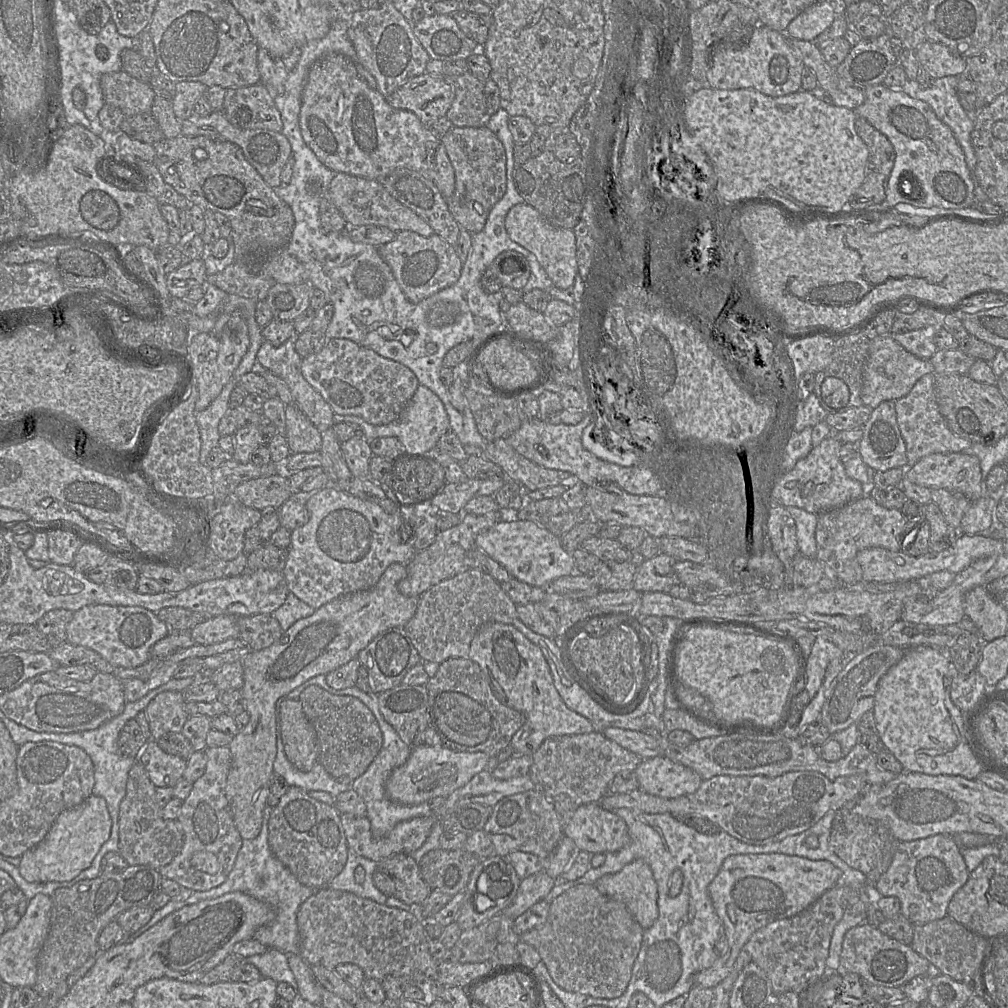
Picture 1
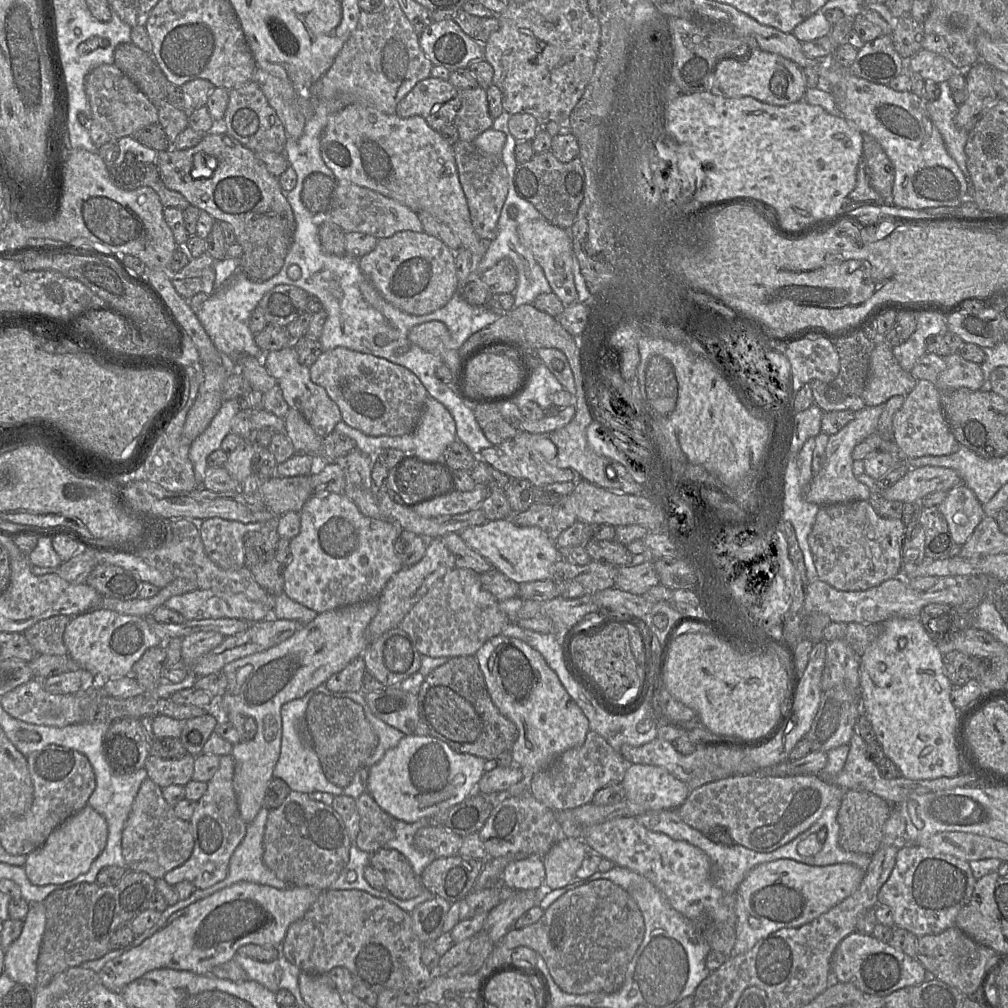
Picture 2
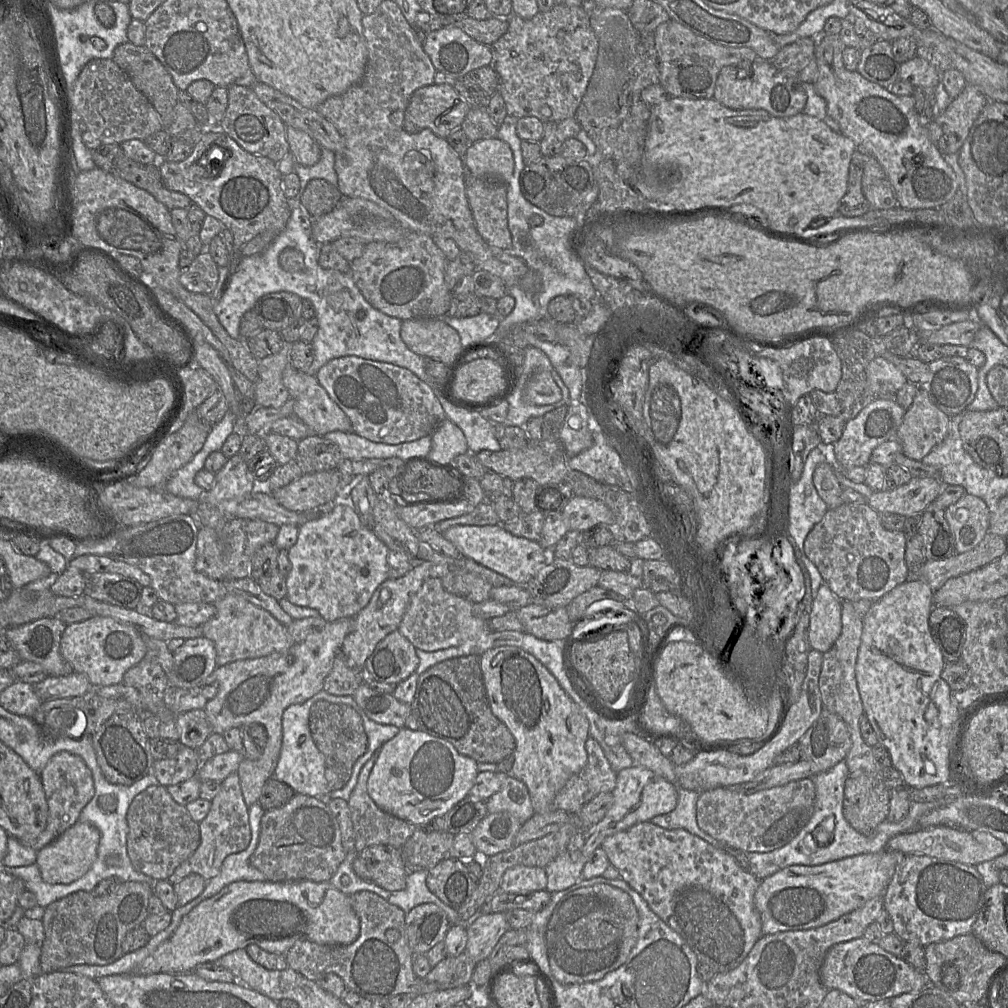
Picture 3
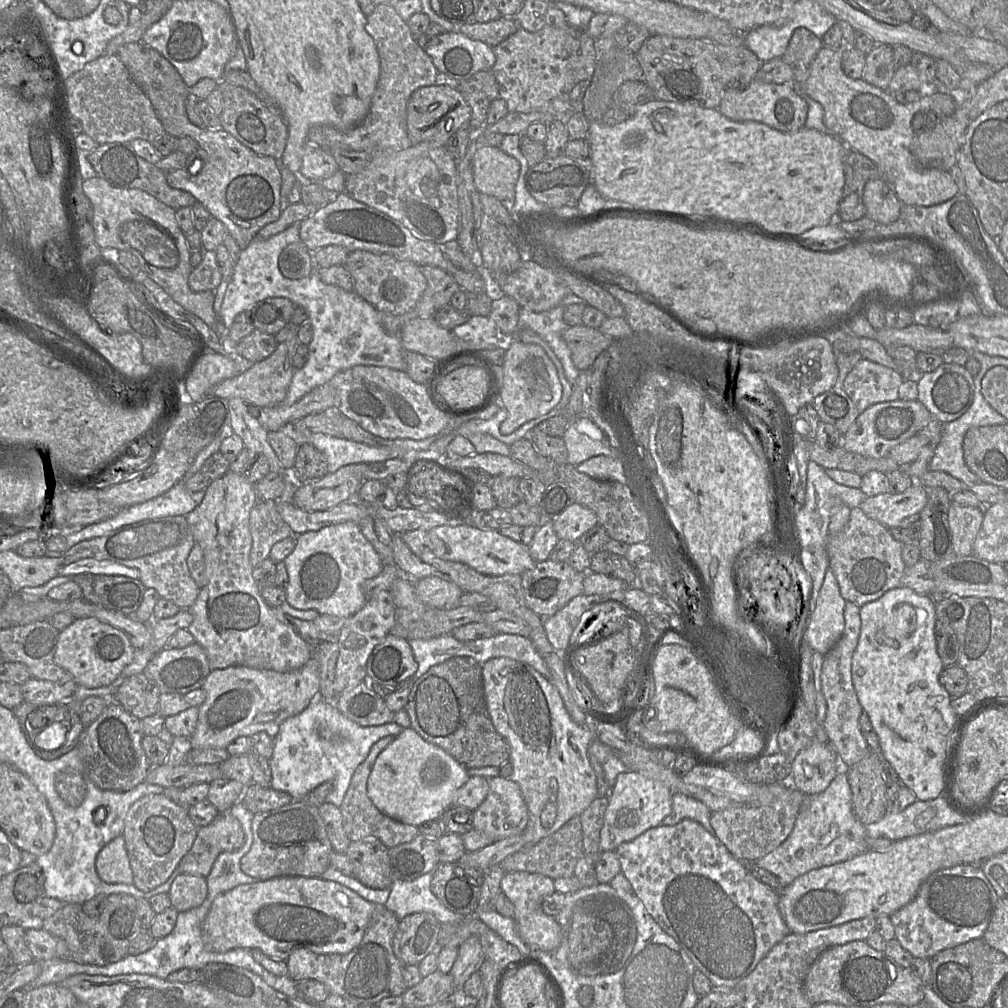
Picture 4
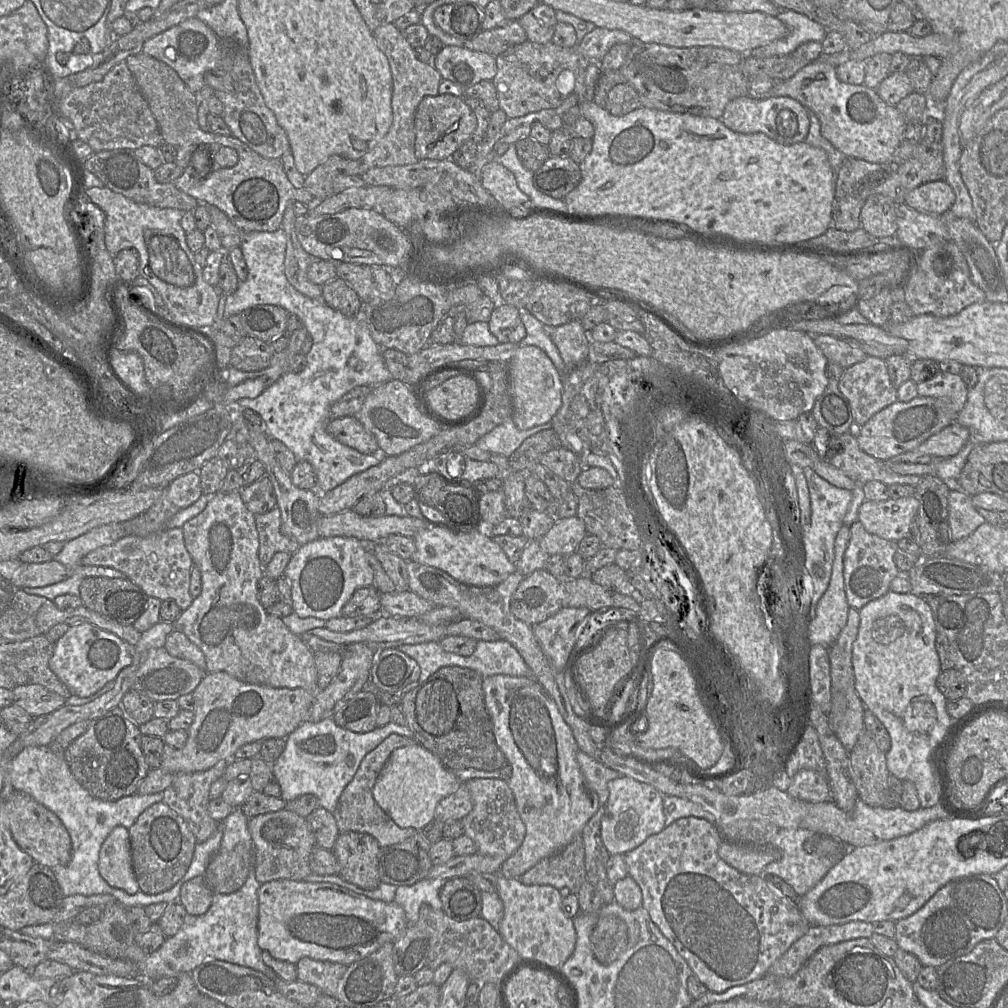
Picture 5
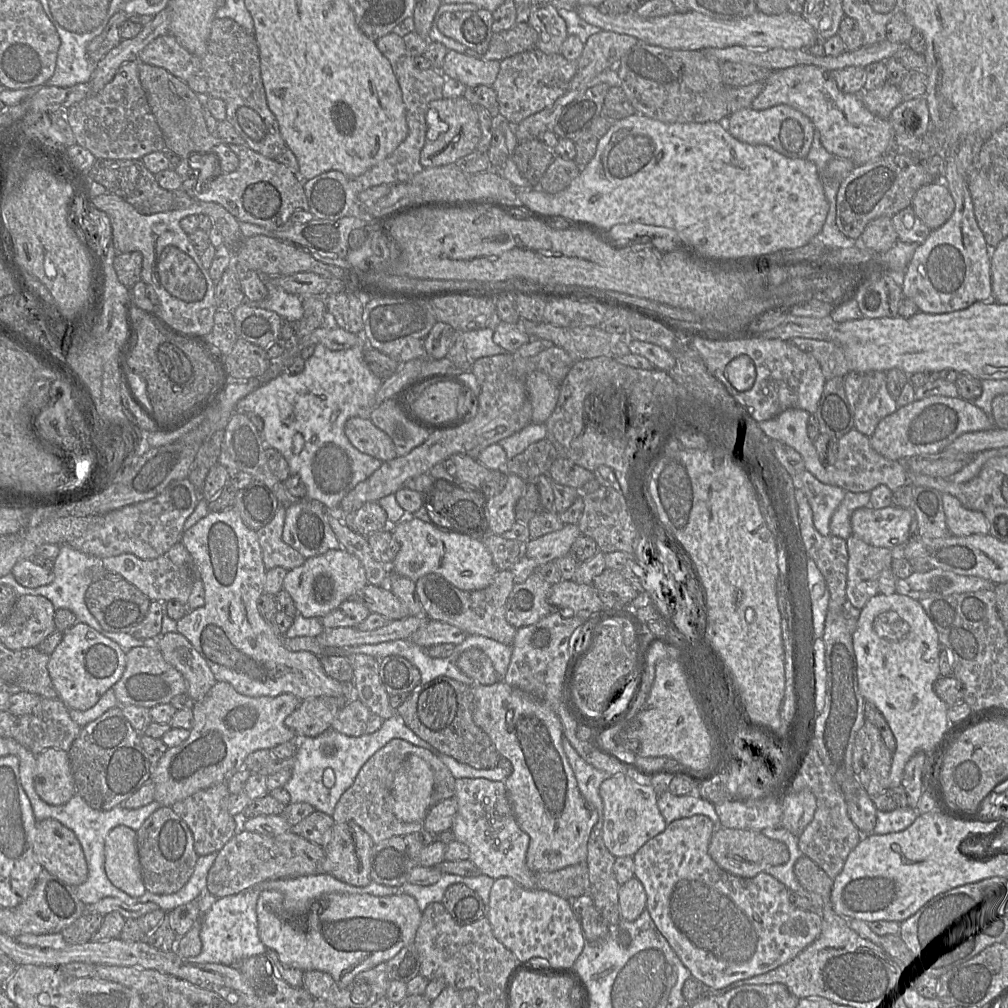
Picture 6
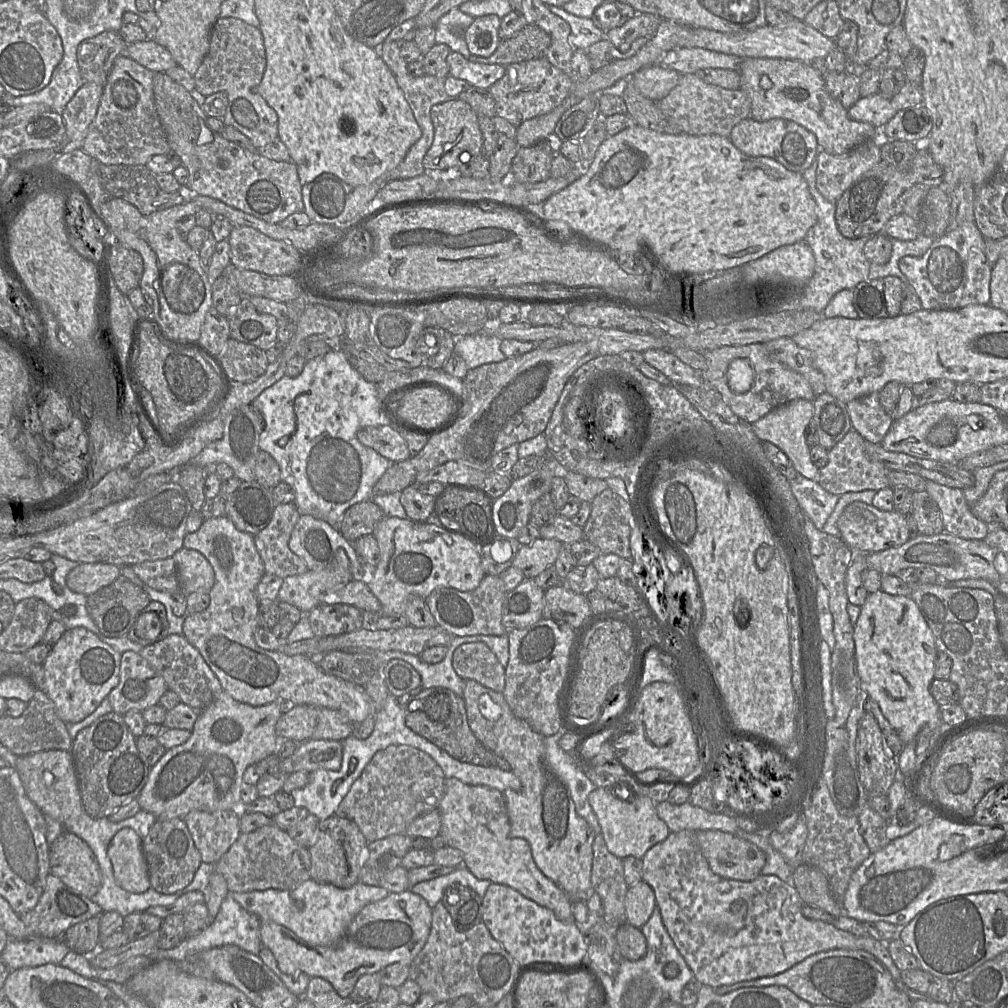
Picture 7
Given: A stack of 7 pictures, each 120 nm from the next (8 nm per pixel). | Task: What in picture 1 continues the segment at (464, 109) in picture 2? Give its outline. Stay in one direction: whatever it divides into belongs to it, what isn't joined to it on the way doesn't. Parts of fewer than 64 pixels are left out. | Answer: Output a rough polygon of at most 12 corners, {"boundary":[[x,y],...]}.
{"boundary":[[469,71],[443,75],[455,92],[446,117],[455,127],[480,128],[491,115],[484,82]]}

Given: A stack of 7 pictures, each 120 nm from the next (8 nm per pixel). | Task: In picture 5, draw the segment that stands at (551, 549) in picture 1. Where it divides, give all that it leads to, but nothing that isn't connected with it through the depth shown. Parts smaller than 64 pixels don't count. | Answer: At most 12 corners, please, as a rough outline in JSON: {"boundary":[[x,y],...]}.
{"boundary":[[428,526],[411,560],[462,584],[494,586],[516,571],[474,529]]}

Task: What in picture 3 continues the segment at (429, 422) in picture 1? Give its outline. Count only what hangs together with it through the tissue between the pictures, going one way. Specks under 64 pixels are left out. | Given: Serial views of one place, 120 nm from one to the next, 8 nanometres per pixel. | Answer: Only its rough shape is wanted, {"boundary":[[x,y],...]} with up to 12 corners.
{"boundary":[[445,418],[428,457],[442,464],[468,452],[461,429]]}

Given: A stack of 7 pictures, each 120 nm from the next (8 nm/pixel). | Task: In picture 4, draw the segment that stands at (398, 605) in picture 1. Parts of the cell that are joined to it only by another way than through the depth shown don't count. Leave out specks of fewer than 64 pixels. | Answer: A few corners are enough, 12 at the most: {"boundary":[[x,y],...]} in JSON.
{"boundary":[[313,657],[287,672],[231,666],[201,688],[192,749],[226,749],[320,696]]}

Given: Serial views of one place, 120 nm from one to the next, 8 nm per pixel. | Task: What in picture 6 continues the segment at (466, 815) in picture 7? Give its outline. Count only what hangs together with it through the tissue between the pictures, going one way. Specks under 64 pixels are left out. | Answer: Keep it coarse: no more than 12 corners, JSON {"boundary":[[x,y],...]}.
{"boundary":[[456,779],[451,830],[493,879],[538,889],[505,784]]}

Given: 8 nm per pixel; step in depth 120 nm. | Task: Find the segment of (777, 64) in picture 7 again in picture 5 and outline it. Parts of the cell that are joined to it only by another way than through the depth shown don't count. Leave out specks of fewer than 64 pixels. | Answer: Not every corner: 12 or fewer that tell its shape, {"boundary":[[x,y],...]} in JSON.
{"boundary":[[815,60],[760,99],[793,98],[846,158],[886,163],[907,121]]}

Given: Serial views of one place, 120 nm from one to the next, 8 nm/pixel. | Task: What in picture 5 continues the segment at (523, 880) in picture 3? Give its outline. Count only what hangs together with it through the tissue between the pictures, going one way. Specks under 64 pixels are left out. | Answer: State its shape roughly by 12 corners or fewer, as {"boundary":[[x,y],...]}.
{"boundary":[[498,875],[498,932],[520,957],[561,967],[573,918],[560,892]]}

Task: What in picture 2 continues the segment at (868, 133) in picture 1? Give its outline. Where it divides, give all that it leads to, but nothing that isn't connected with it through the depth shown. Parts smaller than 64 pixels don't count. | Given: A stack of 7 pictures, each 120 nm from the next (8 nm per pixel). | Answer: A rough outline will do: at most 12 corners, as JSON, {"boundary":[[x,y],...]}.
{"boundary":[[862,134],[871,186],[892,203],[894,166],[879,142]]}

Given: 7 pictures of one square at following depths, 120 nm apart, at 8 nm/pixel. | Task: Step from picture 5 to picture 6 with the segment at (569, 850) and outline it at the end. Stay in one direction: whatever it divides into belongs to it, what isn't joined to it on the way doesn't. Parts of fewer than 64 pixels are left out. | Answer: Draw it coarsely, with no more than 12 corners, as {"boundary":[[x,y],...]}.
{"boundary":[[586,862],[536,872],[537,888],[571,902],[589,893]]}

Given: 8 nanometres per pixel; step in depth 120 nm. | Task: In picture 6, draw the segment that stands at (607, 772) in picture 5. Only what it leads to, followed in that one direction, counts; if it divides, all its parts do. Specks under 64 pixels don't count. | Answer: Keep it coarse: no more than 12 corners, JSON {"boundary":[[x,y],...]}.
{"boundary":[[564,735],[580,793],[603,816],[601,783],[612,775],[588,764]]}

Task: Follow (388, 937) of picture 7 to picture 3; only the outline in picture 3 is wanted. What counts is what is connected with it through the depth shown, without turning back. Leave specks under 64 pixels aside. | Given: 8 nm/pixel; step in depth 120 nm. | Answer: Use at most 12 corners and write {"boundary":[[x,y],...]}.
{"boundary":[[238,881],[133,970],[189,973],[249,945],[349,945],[330,882]]}

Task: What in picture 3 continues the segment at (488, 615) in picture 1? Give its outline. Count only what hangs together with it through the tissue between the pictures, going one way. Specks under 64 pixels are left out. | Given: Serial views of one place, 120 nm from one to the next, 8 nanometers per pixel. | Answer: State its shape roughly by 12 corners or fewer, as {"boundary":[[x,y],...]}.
{"boundary":[[427,579],[398,630],[434,652],[485,638],[472,602]]}

